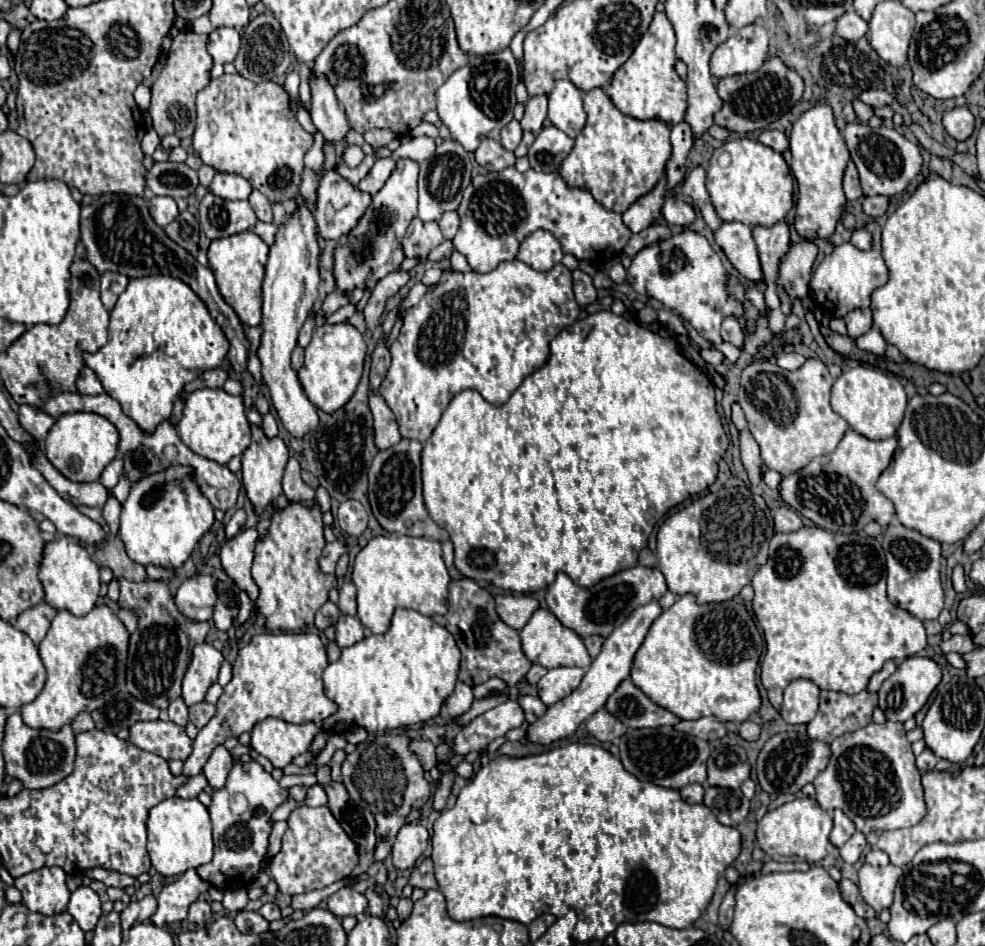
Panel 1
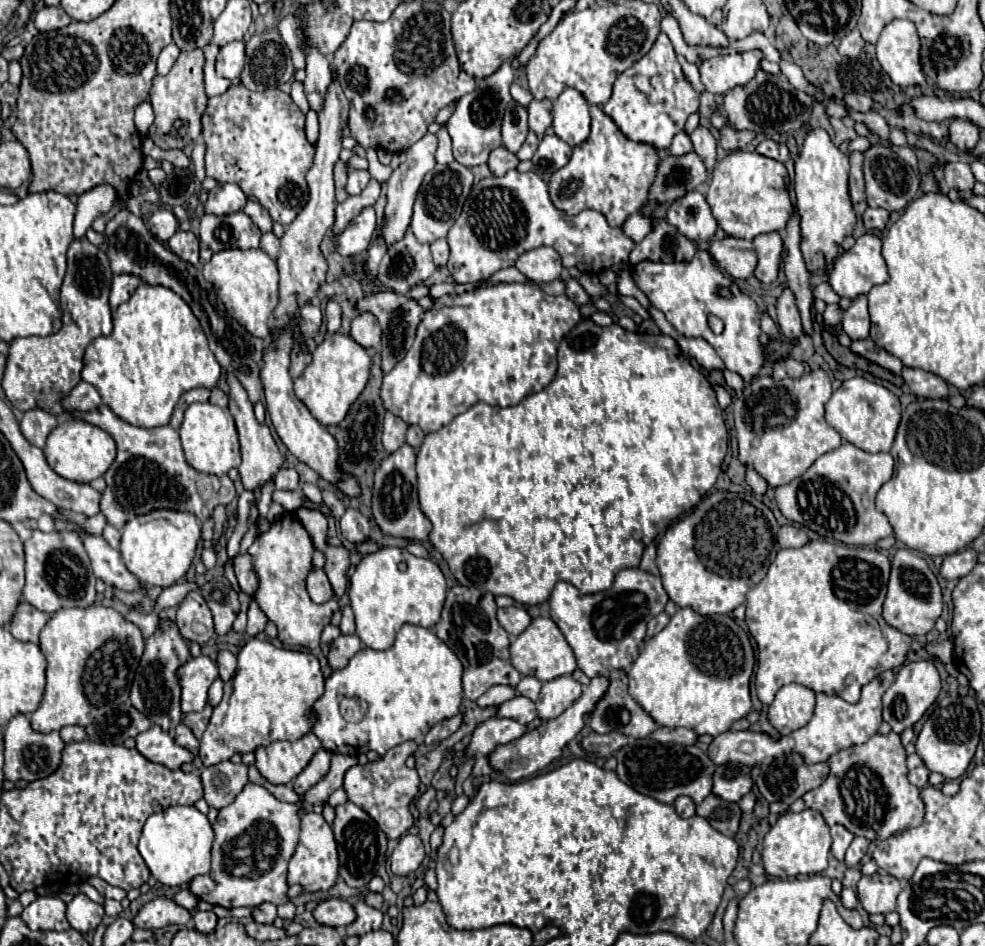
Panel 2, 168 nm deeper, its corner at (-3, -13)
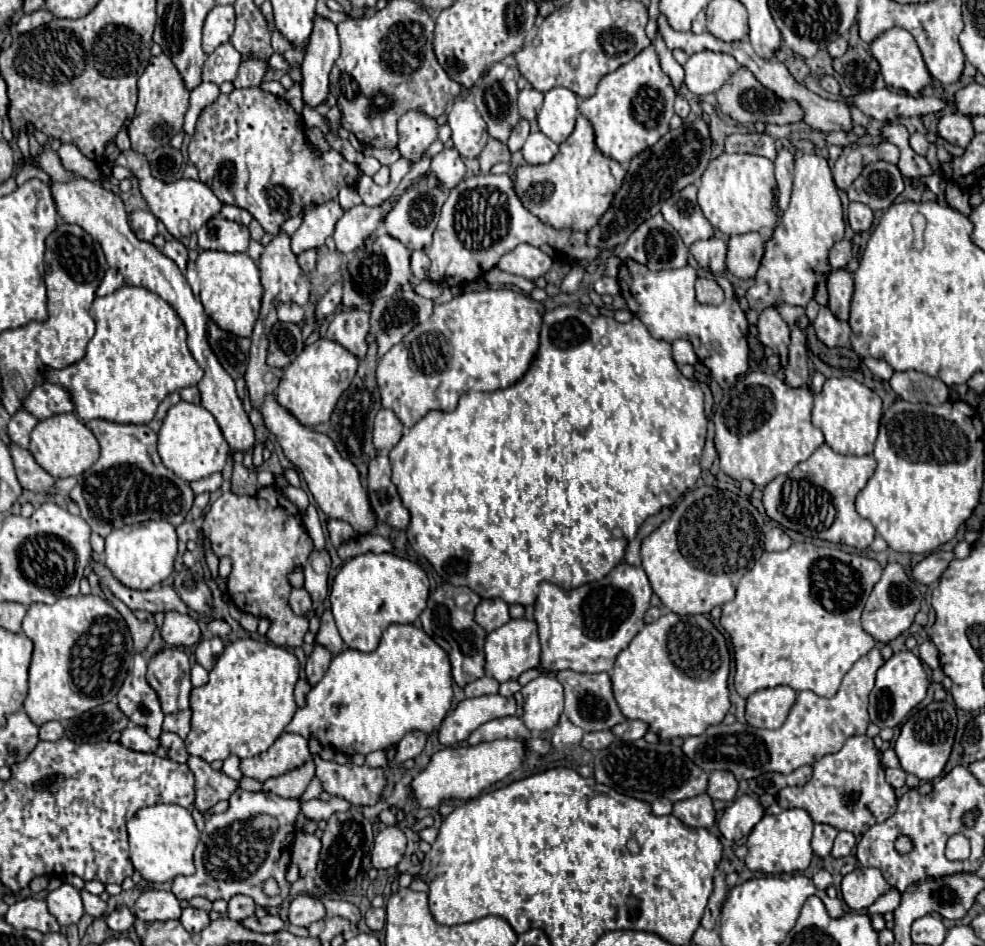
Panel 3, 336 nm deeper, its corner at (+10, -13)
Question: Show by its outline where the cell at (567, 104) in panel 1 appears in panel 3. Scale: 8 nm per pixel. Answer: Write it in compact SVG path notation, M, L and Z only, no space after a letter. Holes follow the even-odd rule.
M553 88L545 94L545 102L537 114L539 130L555 144L569 138L575 128L579 98L567 88Z

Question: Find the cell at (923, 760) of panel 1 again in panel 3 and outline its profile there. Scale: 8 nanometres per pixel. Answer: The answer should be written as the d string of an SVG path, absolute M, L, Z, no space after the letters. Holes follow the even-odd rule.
M885 768L885 778L887 778L887 782L895 788L895 790L899 790L899 788L903 788L905 786L905 772L901 770L901 768Z

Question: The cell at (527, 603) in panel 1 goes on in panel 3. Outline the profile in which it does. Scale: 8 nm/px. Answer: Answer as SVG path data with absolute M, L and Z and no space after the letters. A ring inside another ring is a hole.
M483 598L475 608L475 622L487 632L497 630L509 620L509 608L501 598Z

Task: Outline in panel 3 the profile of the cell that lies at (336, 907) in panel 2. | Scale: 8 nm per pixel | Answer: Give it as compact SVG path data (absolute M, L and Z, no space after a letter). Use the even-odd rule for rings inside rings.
M299 894L291 900L289 906L289 922L295 926L309 926L317 920L325 918L325 906L321 904L319 898L307 896L307 894Z

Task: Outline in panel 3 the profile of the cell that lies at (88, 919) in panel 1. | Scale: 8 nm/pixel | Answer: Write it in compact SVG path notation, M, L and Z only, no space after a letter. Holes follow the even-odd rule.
M61 884L57 890L51 890L45 898L49 912L59 920L61 926L67 924L77 924L79 918L83 916L83 904L79 890L75 890L69 884Z

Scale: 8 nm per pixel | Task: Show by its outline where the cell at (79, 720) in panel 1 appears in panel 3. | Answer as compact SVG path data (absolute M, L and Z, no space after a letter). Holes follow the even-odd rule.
M45 722L39 728L41 740L59 740L63 736L63 726L59 722Z

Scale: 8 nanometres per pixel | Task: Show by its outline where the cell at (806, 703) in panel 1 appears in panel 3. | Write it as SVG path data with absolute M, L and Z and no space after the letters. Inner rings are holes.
M789 686L759 690L747 698L745 718L755 728L779 728L783 718L787 718L787 710L791 710L795 696L797 692Z

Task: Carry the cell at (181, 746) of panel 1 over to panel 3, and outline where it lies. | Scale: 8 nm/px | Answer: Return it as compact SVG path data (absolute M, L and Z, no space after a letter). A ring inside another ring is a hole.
M127 726L121 732L119 742L131 750L137 750L137 752L155 752L159 746L159 742L153 740L141 726Z

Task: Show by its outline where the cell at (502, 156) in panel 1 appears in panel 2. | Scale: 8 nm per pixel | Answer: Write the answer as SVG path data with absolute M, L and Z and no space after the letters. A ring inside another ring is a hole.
M500 146L500 148L492 150L492 154L488 158L488 168L494 176L504 176L508 170L514 170L518 166L518 162L520 160L512 152L508 152L504 146Z

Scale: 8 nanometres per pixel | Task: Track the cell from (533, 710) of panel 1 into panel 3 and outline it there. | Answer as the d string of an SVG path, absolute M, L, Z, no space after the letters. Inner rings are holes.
M501 694L465 698L457 704L457 708L451 714L445 716L439 730L439 742L443 746L453 746L455 742L467 740L469 734L481 724L503 716L513 716L515 712L515 698L505 698Z

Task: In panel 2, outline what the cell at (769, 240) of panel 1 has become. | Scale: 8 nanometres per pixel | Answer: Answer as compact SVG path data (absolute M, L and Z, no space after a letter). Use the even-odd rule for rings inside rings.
M778 232L762 234L752 240L756 252L758 252L758 266L756 266L756 278L764 284L772 284L778 278L778 268L782 262L782 248L784 242Z

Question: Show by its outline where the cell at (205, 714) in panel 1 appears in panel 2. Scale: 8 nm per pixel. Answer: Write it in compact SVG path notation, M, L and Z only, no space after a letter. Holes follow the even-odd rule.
M208 704L200 714L186 714L184 716L184 724L196 734L196 738L200 740L202 738L202 734L204 734L204 730L206 730L206 726L208 726L208 722L210 722L210 716L212 716L212 706Z

